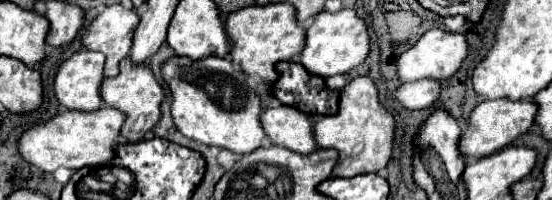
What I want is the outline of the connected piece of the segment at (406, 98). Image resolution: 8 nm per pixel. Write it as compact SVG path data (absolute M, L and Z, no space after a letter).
M418 80L400 84L392 98L406 110L420 110L430 108L440 96L440 84L436 80Z

